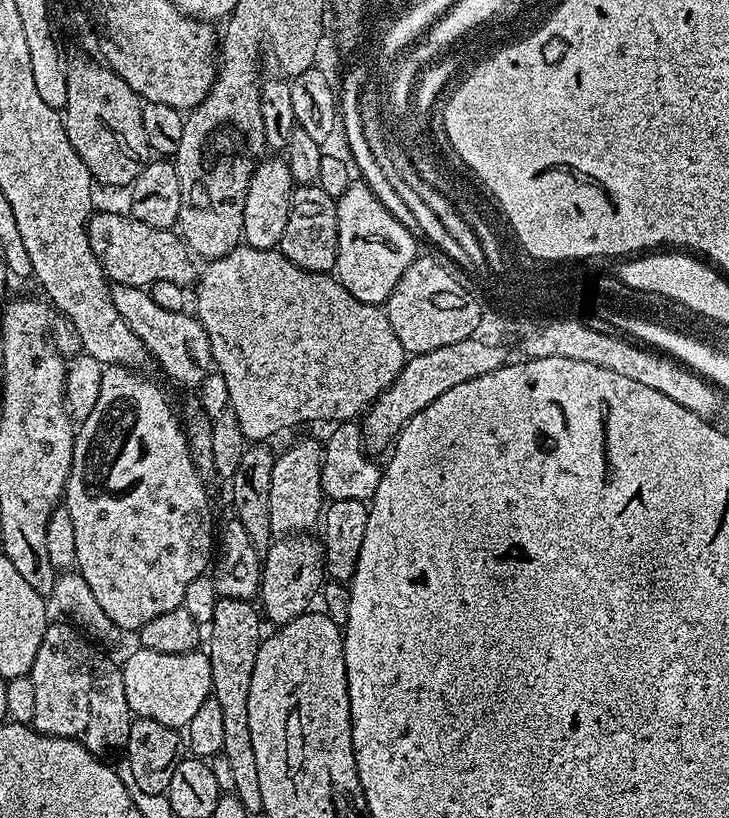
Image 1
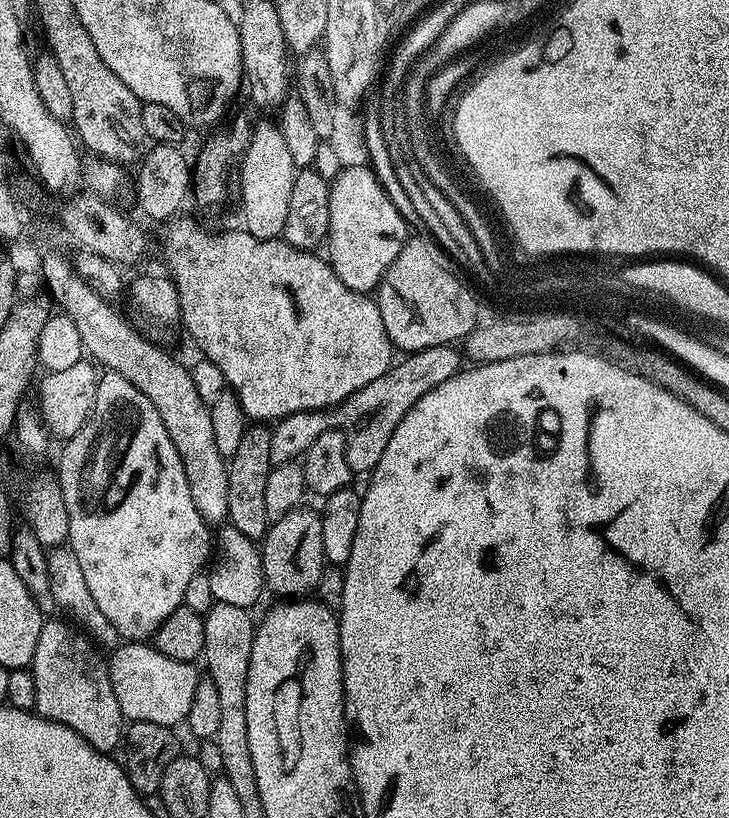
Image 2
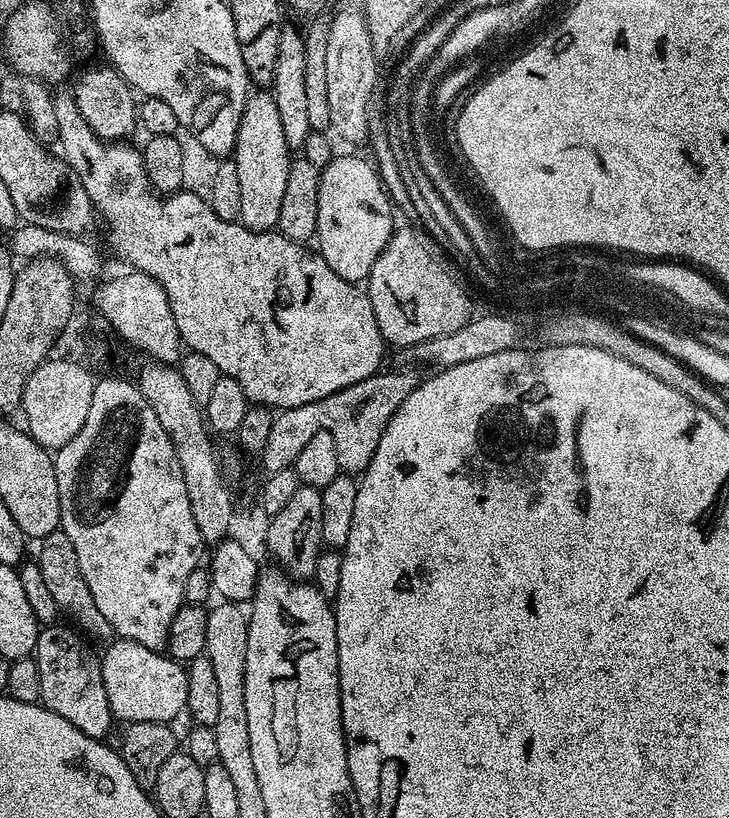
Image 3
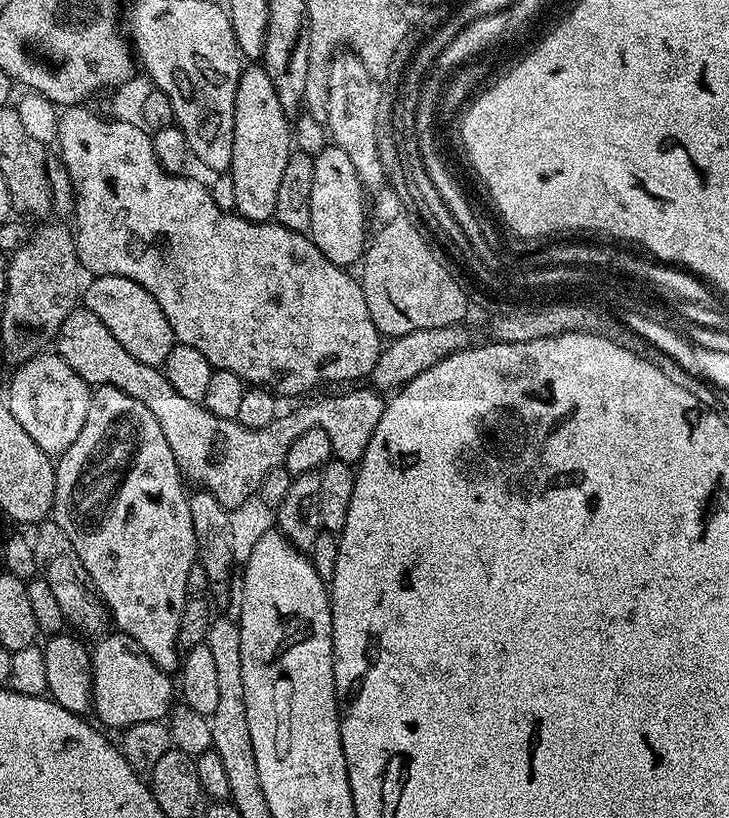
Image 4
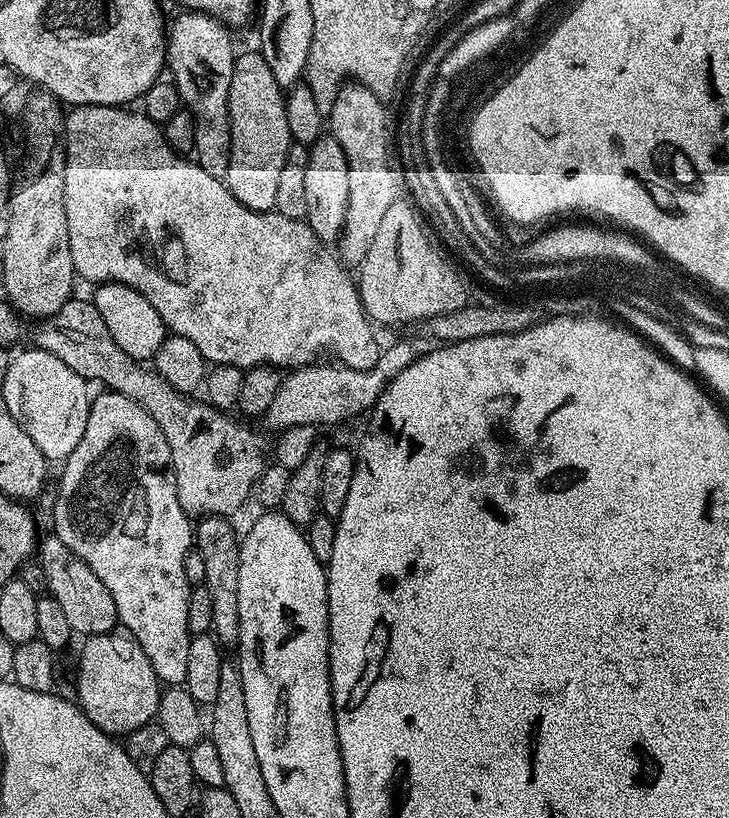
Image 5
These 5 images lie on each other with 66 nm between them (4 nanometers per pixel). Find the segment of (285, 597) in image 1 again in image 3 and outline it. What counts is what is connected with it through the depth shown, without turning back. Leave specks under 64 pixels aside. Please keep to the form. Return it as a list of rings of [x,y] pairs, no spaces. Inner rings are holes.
[[[300,484],[294,495],[270,517],[268,522],[267,555],[294,580],[308,582],[315,577],[322,551],[322,494],[319,488]]]

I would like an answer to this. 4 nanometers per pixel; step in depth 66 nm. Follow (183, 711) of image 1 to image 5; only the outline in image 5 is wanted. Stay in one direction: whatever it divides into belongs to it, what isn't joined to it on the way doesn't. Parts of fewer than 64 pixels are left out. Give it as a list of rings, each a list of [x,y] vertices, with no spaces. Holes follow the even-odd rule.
[[[117,626],[108,633],[89,636],[83,643],[80,661],[76,664],[75,699],[86,718],[113,738],[126,738],[134,730],[153,723],[160,705],[162,685],[134,634],[123,626]]]

